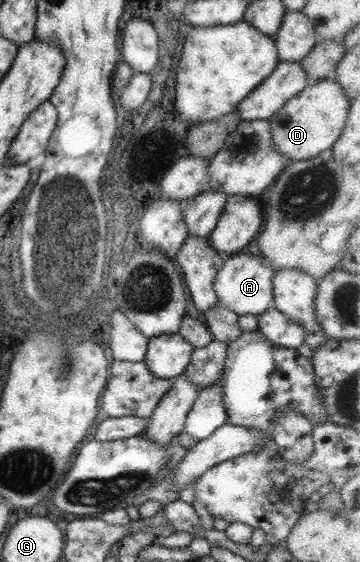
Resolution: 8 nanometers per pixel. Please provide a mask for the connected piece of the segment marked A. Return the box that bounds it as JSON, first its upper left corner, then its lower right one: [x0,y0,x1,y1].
[213,249,274,315]

